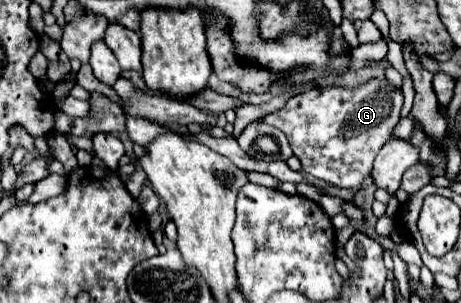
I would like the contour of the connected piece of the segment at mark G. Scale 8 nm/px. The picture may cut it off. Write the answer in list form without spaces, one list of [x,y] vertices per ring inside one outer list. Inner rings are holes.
[[[371,79],[357,91],[341,87],[305,91],[291,97],[283,109],[263,117],[263,121],[287,135],[305,173],[335,187],[353,189],[361,187],[371,175],[377,151],[391,139],[395,123],[401,119],[401,107],[403,93],[399,89],[387,79]]]

